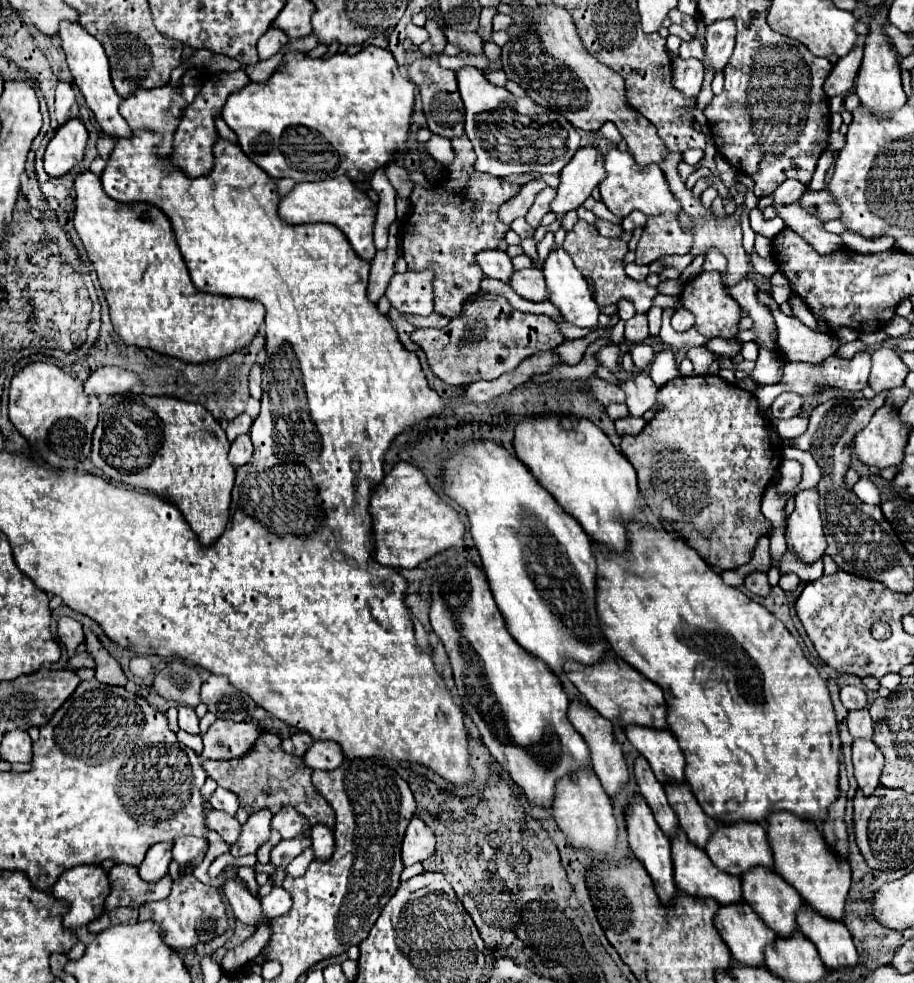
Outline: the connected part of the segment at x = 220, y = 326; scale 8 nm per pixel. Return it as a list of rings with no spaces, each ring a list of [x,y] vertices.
[[[90,170],[76,178],[74,190],[76,190],[74,200],[76,212],[72,222],[86,248],[88,260],[92,262],[98,274],[100,286],[104,290],[110,308],[112,326],[124,344],[150,348],[154,352],[178,358],[188,364],[204,364],[240,352],[244,346],[252,342],[260,324],[264,322],[264,306],[260,306],[260,302],[254,300],[198,292],[190,280],[170,218],[160,208],[148,202],[126,204],[112,200],[102,190],[100,178],[94,176]]]

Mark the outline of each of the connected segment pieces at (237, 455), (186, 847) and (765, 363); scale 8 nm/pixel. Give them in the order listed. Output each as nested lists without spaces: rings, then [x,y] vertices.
[[[244,434],[244,436],[240,436],[232,442],[232,448],[228,452],[228,460],[238,468],[238,466],[246,464],[252,458],[252,450],[254,450],[252,440],[250,440],[248,434]]]
[[[184,836],[174,842],[172,858],[182,872],[190,872],[208,852],[208,840],[196,836]]]
[[[762,350],[758,360],[756,360],[756,368],[752,372],[752,378],[758,384],[776,384],[782,378],[782,358],[774,356],[770,350]]]

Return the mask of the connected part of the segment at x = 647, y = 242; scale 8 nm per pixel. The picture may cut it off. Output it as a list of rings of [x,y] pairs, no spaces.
[[[674,214],[650,216],[636,248],[636,262],[650,264],[664,254],[688,254],[692,234],[680,228]]]

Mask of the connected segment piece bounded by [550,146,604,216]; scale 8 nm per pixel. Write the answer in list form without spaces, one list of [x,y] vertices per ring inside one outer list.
[[[594,146],[580,148],[560,172],[558,194],[550,204],[550,212],[564,216],[582,206],[592,190],[604,180],[604,160]]]

